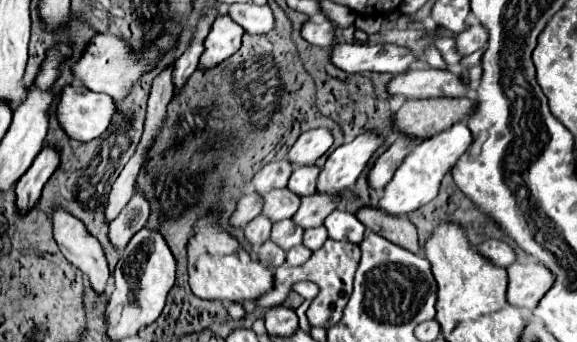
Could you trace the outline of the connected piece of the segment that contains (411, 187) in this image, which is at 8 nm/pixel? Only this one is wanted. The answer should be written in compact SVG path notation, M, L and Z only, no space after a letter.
M458 122L450 130L444 130L432 136L430 140L424 140L420 146L416 146L416 150L412 150L412 154L408 154L408 158L396 170L394 178L386 184L382 198L378 200L378 210L390 216L406 216L408 212L434 200L444 174L458 162L458 158L466 152L466 148L470 148L470 144L472 144L472 132L464 122Z

